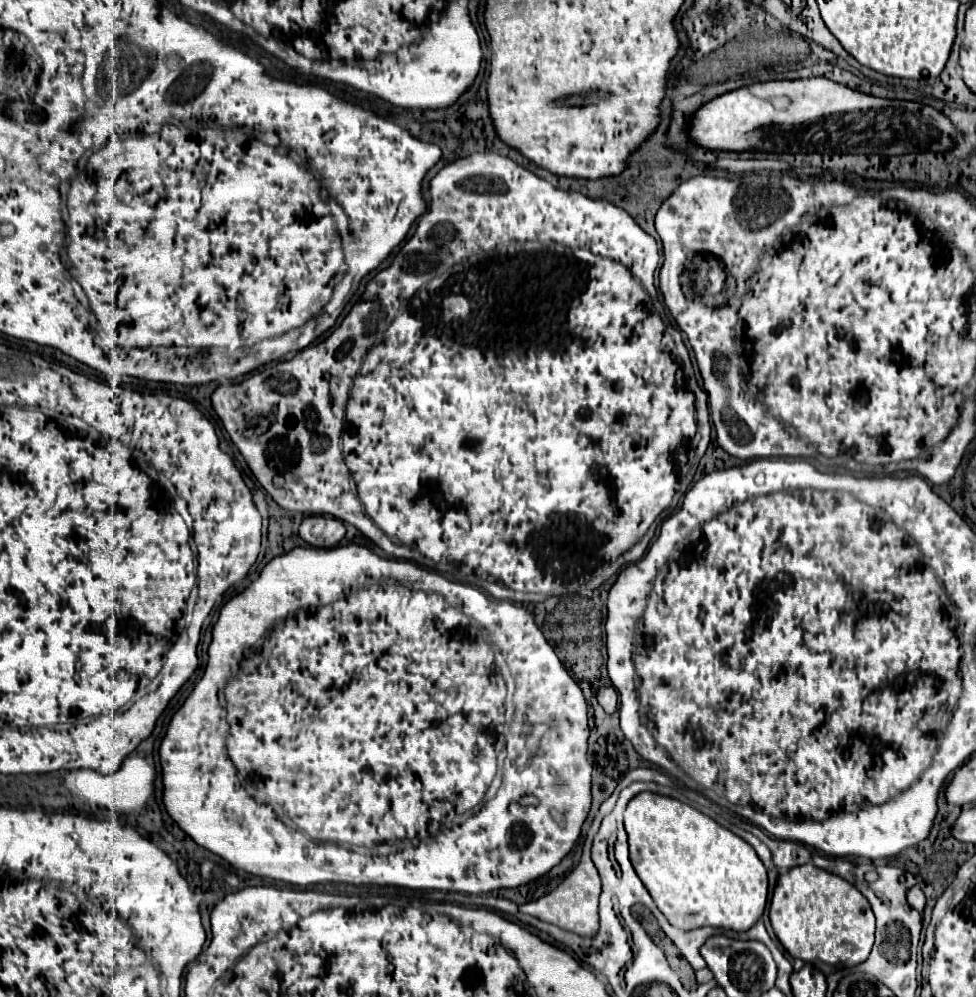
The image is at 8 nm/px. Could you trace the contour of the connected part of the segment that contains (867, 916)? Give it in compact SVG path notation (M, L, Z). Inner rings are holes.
M813 864L795 866L779 876L769 918L775 936L793 958L811 962L827 974L837 966L851 968L865 962L875 940L873 910L865 896L843 878Z

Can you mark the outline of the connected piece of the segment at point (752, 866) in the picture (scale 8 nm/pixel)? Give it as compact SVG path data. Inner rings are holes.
M653 792L637 794L625 808L625 830L629 834L631 864L671 926L681 930L713 926L747 932L763 916L767 904L767 869L763 862L745 840L693 806Z

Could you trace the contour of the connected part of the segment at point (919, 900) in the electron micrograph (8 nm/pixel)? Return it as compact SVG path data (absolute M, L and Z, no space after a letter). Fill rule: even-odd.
M915 886L915 888L911 888L911 890L907 892L907 900L909 900L909 904L911 904L913 908L917 908L917 912L923 912L925 902L927 902L927 898L925 898L925 894L923 894L923 890L921 890L919 886Z

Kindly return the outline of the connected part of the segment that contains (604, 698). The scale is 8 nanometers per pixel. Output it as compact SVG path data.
M611 686L599 688L597 700L599 700L599 704L603 706L603 710L605 710L607 714L617 712L617 692L615 692L615 688L611 688Z

